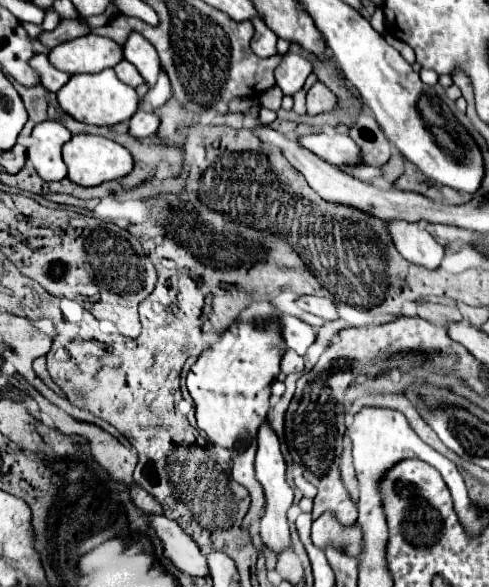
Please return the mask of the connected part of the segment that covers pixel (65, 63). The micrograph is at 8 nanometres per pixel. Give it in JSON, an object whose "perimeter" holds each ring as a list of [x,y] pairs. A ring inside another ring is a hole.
{"perimeter":[[[85,35],[61,43],[49,51],[49,63],[63,73],[97,73],[105,67],[115,67],[123,55],[121,47],[109,37]]]}

